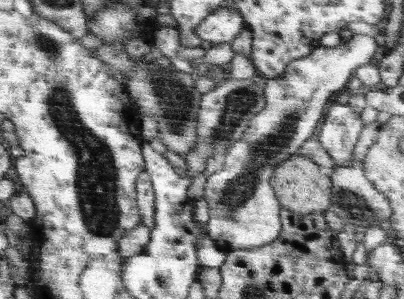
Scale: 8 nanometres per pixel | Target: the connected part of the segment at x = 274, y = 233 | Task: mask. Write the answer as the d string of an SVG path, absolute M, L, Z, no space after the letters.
M353 34L350 40L337 46L314 49L307 57L288 64L282 76L267 79L264 86L266 101L264 108L250 119L248 128L244 130L240 139L226 149L222 170L207 176L203 197L210 207L207 222L208 236L218 246L218 250L229 253L238 249L254 249L276 240L282 232L284 208L279 198L276 198L274 187L270 183L271 178L275 176L274 170L288 158L295 156L298 148L317 132L316 126L324 116L324 108L332 98L332 92L346 88L352 72L370 63L376 50L378 50L378 42L374 37Z

